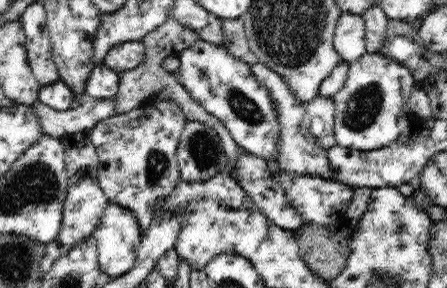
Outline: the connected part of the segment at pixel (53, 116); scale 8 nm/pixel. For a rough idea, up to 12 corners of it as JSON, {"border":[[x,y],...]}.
{"border":[[84,94],[72,109],[32,104],[44,134],[89,131],[116,110],[115,99]]}

